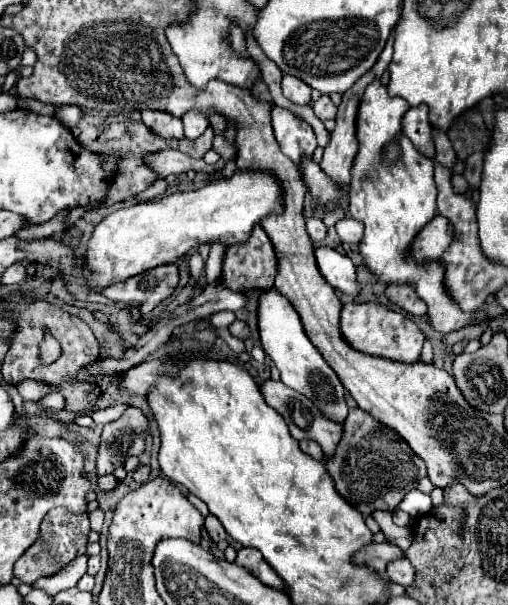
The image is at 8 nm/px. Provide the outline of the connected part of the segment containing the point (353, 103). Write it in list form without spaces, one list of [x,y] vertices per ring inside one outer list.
[[[391,34],[391,38],[389,38],[385,50],[381,52],[381,56],[379,56],[379,60],[377,60],[377,64],[375,64],[365,76],[361,76],[361,78],[343,94],[341,106],[337,108],[337,118],[335,118],[337,124],[335,124],[335,130],[331,132],[331,142],[327,144],[327,148],[325,148],[325,152],[323,152],[323,160],[321,160],[321,170],[323,170],[337,186],[343,186],[343,188],[349,186],[349,178],[351,178],[349,168],[351,168],[351,162],[353,162],[353,158],[355,158],[355,148],[357,148],[357,142],[355,142],[355,114],[357,114],[357,108],[359,108],[359,98],[363,96],[363,90],[365,90],[373,80],[379,80],[381,74],[387,70],[387,66],[389,66],[389,62],[391,62],[393,38],[395,38],[395,36]]]

